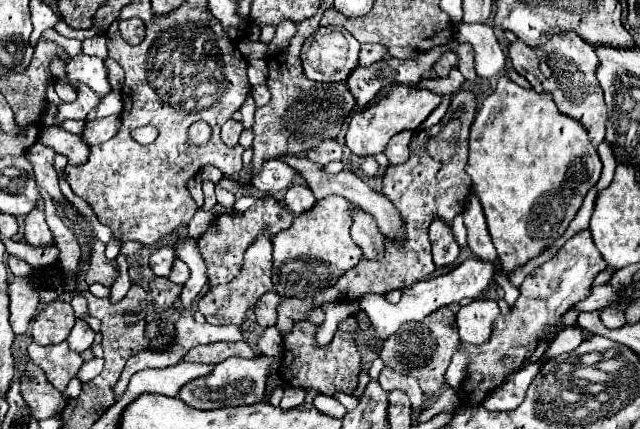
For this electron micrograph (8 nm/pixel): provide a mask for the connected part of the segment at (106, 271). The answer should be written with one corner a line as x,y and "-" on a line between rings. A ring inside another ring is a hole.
87,234
87,242
89,242
89,248
91,248
91,256
89,256
89,270
85,274
85,280
87,284
93,284
93,282
101,282
105,286
111,286
113,280
117,278
117,266
115,266
115,260
107,260
105,258
105,244
99,242
97,238
89,238

